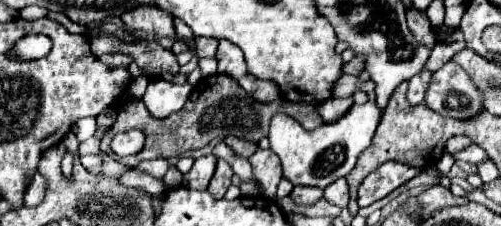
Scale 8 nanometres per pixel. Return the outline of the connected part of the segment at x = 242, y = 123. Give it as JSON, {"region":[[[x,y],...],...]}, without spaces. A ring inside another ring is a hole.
{"region":[[[217,73],[213,77],[203,77],[199,81],[199,85],[191,91],[185,107],[179,113],[173,113],[173,115],[169,115],[165,119],[153,117],[147,111],[147,107],[143,105],[143,101],[131,101],[131,103],[121,105],[121,111],[119,111],[119,117],[117,117],[115,125],[109,129],[107,135],[101,140],[101,151],[108,155],[111,153],[117,162],[123,163],[127,167],[135,167],[143,159],[159,159],[159,157],[169,159],[169,157],[177,157],[177,155],[181,155],[185,151],[201,149],[215,137],[235,135],[235,137],[249,139],[249,141],[257,143],[263,135],[267,135],[269,119],[279,111],[283,111],[283,113],[291,115],[293,119],[297,119],[307,131],[313,131],[313,129],[317,129],[319,125],[325,123],[313,105],[309,105],[309,103],[291,103],[291,101],[287,101],[283,97],[279,97],[279,99],[275,99],[271,103],[255,101],[255,107],[253,107],[253,99],[243,91],[243,87],[239,87],[239,83],[235,83],[235,79],[231,79],[229,75]],[[127,129],[143,131],[145,133],[145,147],[139,153],[131,155],[131,157],[118,157],[111,152],[110,142],[113,141],[113,137],[117,133],[127,131]]]}

